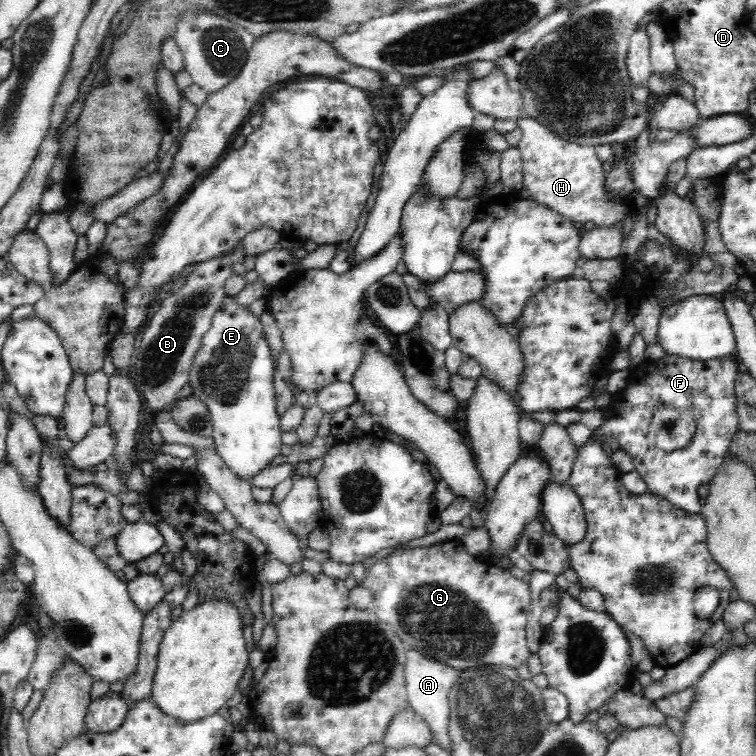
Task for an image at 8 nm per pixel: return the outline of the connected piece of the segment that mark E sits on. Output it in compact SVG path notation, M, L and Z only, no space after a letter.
M225 292L224 308L216 312L188 372L191 394L200 399L213 423L213 439L220 458L239 478L258 474L278 456L280 420L275 395L276 360L271 355L260 317L248 306L236 303L236 295Z

